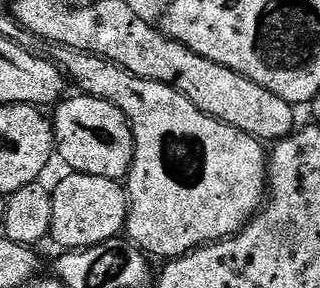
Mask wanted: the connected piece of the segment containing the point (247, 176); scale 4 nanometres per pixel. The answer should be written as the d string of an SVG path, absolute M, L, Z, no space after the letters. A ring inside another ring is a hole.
M53 45L48 50L47 56L70 82L73 81L78 85L80 92L86 97L94 97L95 99L103 99L107 103L111 103L115 107L119 107L119 111L123 111L123 115L129 121L129 126L133 129L133 165L129 169L127 178L127 192L129 195L129 214L125 220L125 233L128 240L132 241L142 253L150 258L156 259L172 259L174 257L182 257L193 252L200 245L211 245L215 241L226 241L228 237L233 237L241 229L245 228L254 217L257 216L259 210L264 206L267 200L267 182L269 180L269 163L267 160L267 149L262 142L256 141L251 135L247 135L241 129L231 127L227 123L217 121L211 115L207 115L203 111L199 111L199 107L195 107L195 103L191 103L191 99L187 99L177 89L173 89L170 85L163 83L155 83L151 79L139 79L139 75L131 75L131 71L127 71L123 67L119 67L114 61L103 59L99 55L91 55L87 51L75 51L75 47L63 47L62 45Z

